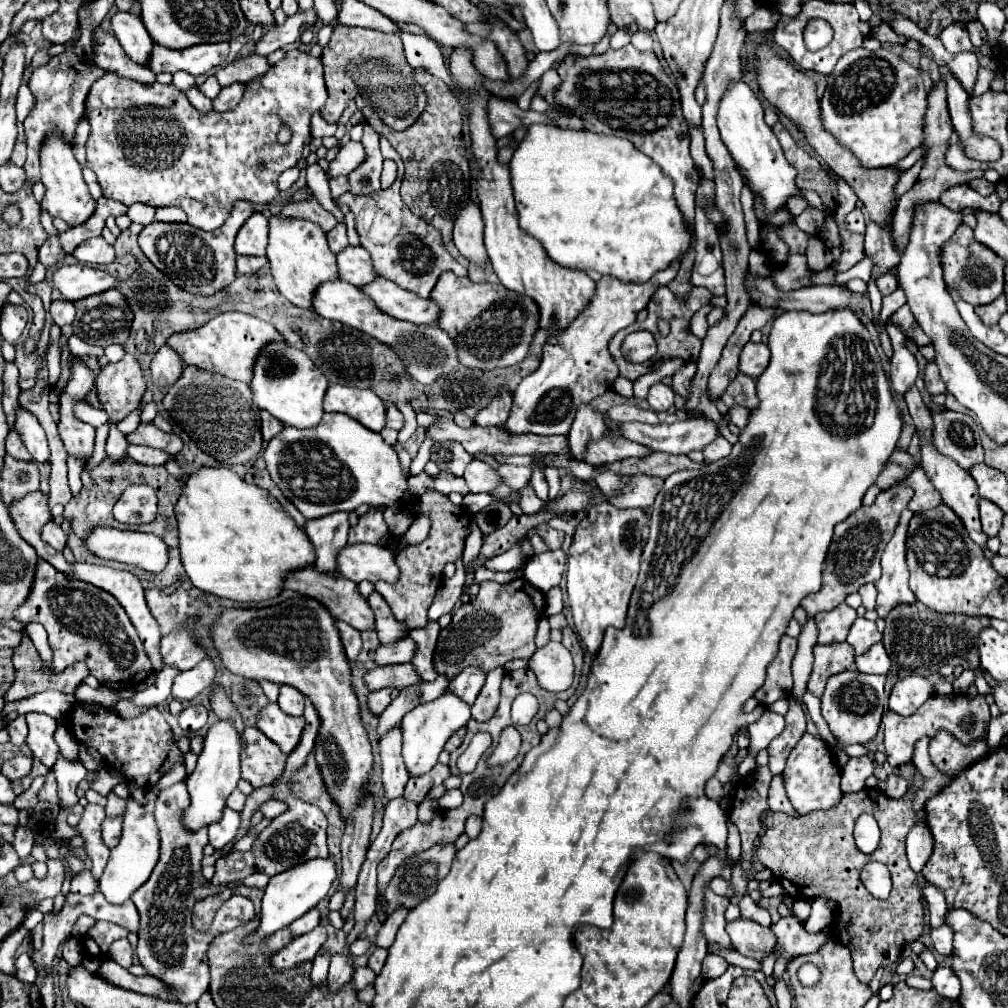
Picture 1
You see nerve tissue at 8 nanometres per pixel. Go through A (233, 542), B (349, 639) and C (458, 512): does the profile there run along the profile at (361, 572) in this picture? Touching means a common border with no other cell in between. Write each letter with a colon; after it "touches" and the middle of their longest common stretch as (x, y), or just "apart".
A: apart
B: apart
C: touches (398, 570)

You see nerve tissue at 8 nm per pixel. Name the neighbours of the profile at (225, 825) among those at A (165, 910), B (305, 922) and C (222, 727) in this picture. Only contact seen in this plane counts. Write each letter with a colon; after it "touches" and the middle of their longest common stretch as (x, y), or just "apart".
A: touches (207, 834)
B: apart
C: touches (219, 818)

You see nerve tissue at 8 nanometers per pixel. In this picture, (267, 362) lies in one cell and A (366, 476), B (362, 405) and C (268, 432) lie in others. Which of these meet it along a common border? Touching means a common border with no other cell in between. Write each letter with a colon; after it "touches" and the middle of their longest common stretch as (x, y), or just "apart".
A: touches (308, 427)
B: touches (323, 397)
C: touches (272, 416)

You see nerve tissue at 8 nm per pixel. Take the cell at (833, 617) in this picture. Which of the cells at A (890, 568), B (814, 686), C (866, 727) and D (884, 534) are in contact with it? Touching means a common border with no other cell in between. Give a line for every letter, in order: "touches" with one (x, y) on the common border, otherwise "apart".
A: apart
B: touches (830, 643)
C: apart
D: touches (829, 610)

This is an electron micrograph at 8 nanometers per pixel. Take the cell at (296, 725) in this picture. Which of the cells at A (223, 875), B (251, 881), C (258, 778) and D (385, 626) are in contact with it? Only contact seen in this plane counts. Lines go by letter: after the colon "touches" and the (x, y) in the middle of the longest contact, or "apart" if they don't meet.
A: touches (299, 736)
B: apart
C: touches (272, 740)
D: apart

